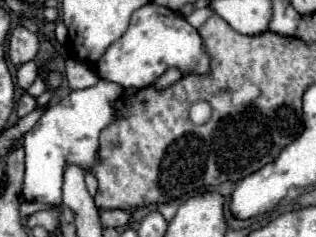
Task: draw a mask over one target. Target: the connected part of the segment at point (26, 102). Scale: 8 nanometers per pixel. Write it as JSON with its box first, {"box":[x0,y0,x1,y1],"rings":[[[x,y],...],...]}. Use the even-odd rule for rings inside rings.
{"box":[16,92,36,116],"rings":[[[24,92],[22,94],[22,98],[18,100],[18,106],[16,106],[16,112],[18,112],[18,116],[26,116],[28,112],[32,112],[36,108],[36,98],[34,96],[30,96],[28,92]]]}

